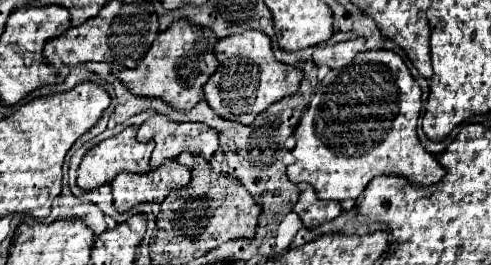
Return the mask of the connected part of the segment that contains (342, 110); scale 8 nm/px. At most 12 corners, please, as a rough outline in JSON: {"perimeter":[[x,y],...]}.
{"perimeter":[[370,49],[330,71],[298,125],[292,183],[358,199],[376,175],[444,169],[422,91]]}

